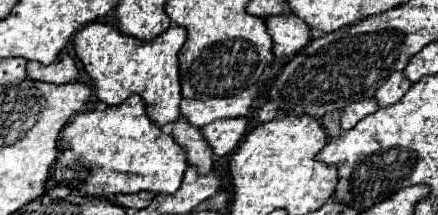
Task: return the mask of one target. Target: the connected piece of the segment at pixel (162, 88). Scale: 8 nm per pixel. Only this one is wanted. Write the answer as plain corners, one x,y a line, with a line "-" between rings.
90,23
74,35
74,53
84,63
92,79
94,95
106,105
118,105
130,95
142,95
148,117
162,127
178,119
180,109
180,81
178,81
178,51
186,41
186,29
170,25
162,35
140,41
122,35
116,27
104,23

